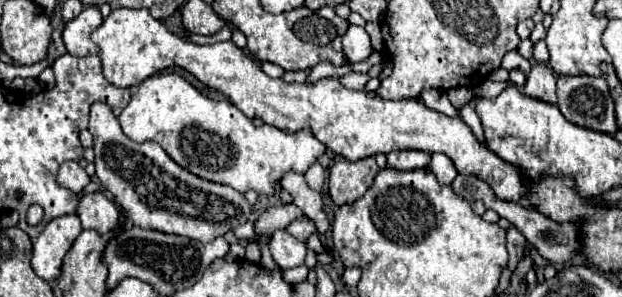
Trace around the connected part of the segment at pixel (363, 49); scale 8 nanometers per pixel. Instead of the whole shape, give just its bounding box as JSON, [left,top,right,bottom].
[342,25,372,63]

